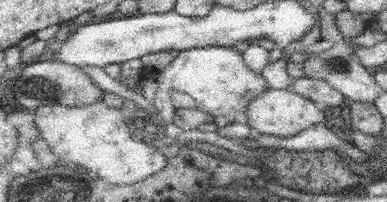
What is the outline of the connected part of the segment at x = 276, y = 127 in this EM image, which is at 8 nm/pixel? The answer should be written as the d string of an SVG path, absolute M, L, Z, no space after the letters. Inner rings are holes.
M270 89L260 96L254 97L246 107L246 123L255 133L271 135L279 138L291 138L301 134L309 127L319 124L331 124L332 121L325 117L323 106L295 93L290 89Z

